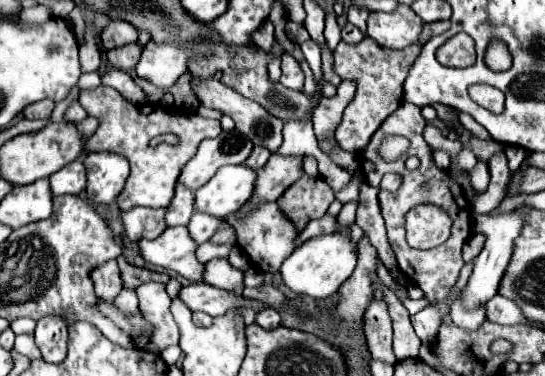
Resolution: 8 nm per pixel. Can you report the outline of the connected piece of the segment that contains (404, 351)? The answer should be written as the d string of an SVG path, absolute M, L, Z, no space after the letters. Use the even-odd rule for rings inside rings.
M375 276L373 284L375 284L375 288L379 288L379 286L383 288L385 302L389 304L389 314L391 314L391 320L393 320L393 352L395 352L397 360L405 360L417 356L421 340L413 332L413 326L409 322L409 312L403 308L401 300L387 286L383 286L379 282L377 276Z

